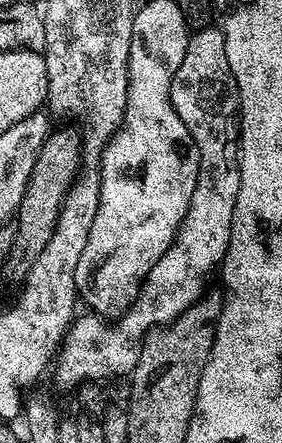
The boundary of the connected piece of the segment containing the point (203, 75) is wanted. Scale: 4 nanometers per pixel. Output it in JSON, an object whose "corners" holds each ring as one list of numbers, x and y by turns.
{"corners":[[198,27,198,29,189,34,187,39,187,53,184,55,183,62,177,68,175,77,171,83,170,102,176,111,176,115,180,115,180,119,184,123,184,127,188,127,188,131,192,135,192,139,198,148,198,158,200,159,200,167,196,175,196,191,192,191,192,203,188,203,188,211,184,215,182,225,178,229,178,234,174,237,174,243,170,245,168,251,156,263,156,267,152,267,152,271,144,279,142,289,138,293,137,299,132,303,132,307,123,313,121,317,117,318,115,329,109,329,109,324,104,323,103,318,97,315,79,316,74,324,70,326,69,332,66,334,60,350,56,355,56,362,52,367,52,374,54,373,54,385,58,389,69,389,74,391,83,383,82,381,110,381,113,377,122,377,133,374,136,363,140,359,140,351,142,350,142,341,146,338,146,334,151,333,152,330,157,329,159,325,167,325,170,321,175,321,178,316,184,311,188,311,188,307,192,307,192,303,196,303,201,299,202,294,207,292,208,285,206,280,210,277,210,272,217,270,222,264,222,260,226,257,226,252,230,246,230,236,232,235,232,227,234,226,234,212,236,211,236,195,240,191,240,171,238,169,238,131,240,128,240,118,238,116,238,88,236,87,236,79,232,75,232,67,228,67,228,55,224,51,224,34,221,28,214,27,214,29,202,29,206,27]]}

